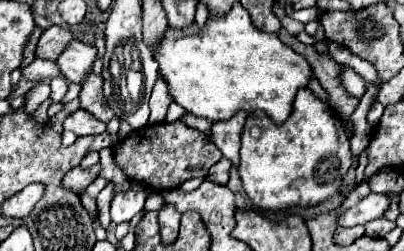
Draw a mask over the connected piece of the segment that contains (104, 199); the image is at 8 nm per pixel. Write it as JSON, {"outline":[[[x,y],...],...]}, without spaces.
{"outline":[[[109,182],[109,184],[107,184],[107,186],[100,192],[100,194],[96,198],[99,219],[102,224],[102,227],[105,230],[109,227],[109,224],[111,223],[109,210],[114,188],[115,184],[113,182]]]}

